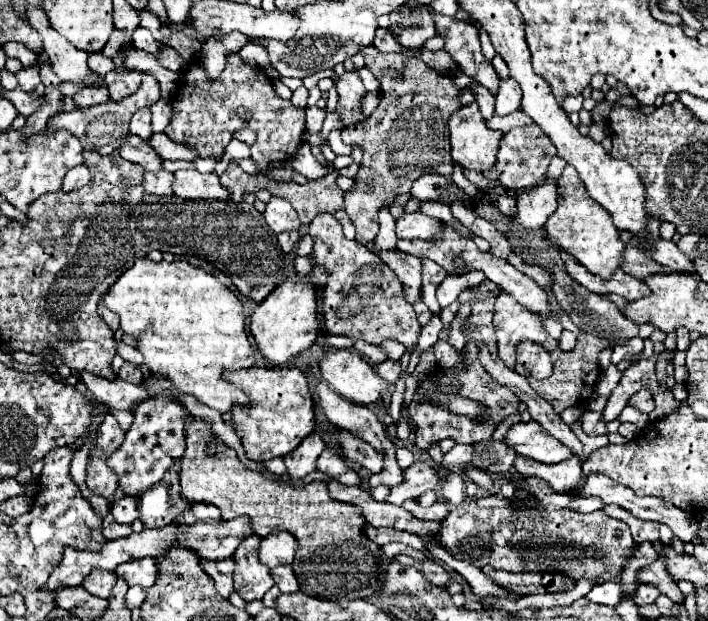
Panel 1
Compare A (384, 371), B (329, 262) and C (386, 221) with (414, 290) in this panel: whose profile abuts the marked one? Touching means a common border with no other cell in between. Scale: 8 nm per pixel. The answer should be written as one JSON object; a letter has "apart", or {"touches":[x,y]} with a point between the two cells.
{"A":"apart","B":{"touches":[396,277]},"C":{"touches":[386,250]}}

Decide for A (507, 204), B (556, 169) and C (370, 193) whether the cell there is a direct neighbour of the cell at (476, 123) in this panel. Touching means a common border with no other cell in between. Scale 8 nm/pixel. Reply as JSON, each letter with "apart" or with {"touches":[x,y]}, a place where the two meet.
{"A":"apart","B":"apart","C":{"touches":[452,114]}}

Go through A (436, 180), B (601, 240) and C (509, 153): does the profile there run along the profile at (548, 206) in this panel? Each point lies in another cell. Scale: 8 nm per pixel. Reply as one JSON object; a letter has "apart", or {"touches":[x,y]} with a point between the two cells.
{"A":"apart","B":{"touches":[557,204]},"C":{"touches":[532,186]}}

